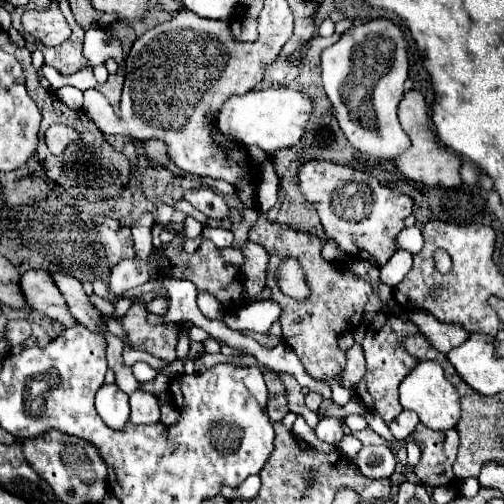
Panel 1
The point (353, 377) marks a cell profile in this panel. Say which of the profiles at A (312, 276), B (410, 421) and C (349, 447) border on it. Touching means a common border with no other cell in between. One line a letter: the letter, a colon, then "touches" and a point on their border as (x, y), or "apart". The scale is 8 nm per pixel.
A: touches (344, 367)
B: apart
C: apart

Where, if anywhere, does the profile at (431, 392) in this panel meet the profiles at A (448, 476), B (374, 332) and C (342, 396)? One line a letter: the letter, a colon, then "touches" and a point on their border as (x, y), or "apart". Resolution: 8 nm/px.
A: touches (435, 428)
B: touches (400, 383)
C: apart

